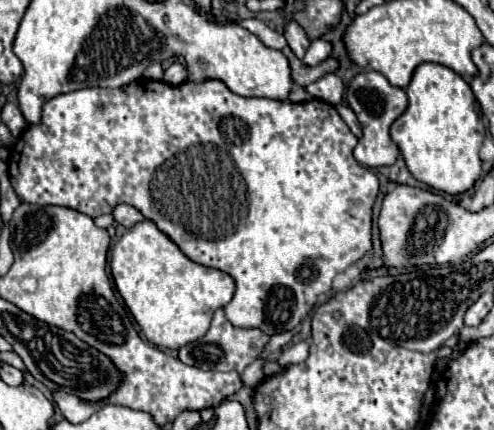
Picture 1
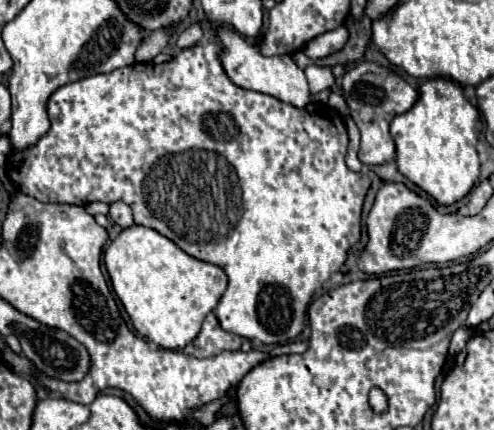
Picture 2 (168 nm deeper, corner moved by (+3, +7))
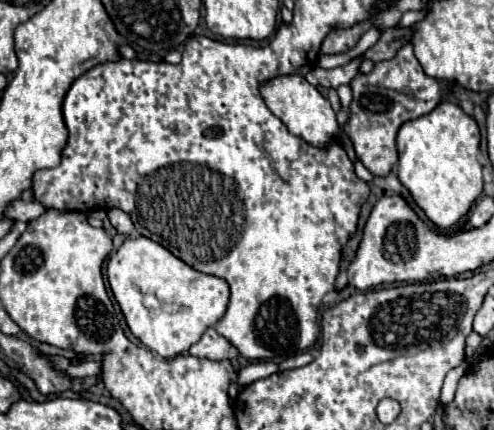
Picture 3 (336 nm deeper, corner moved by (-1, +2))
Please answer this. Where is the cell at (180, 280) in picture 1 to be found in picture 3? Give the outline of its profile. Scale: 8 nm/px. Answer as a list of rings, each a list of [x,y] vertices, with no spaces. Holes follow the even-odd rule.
[[[146,237],[126,239],[110,257],[106,277],[130,333],[164,359],[186,353],[226,313],[230,299],[226,281],[194,271]]]

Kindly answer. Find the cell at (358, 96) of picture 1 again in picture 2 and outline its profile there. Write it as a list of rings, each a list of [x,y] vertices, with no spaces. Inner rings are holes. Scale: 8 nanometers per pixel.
[[[362,62],[358,68],[366,74],[358,74],[356,70],[348,70],[344,74],[344,82],[342,82],[344,100],[350,106],[350,116],[362,134],[358,158],[362,164],[368,164],[368,166],[384,164],[396,156],[396,146],[394,146],[394,140],[388,132],[388,126],[394,116],[412,108],[412,104],[418,98],[418,92],[398,74],[372,74],[372,72],[380,70],[380,66],[374,62]]]

